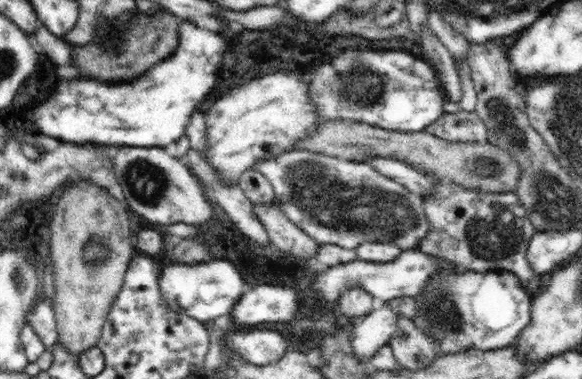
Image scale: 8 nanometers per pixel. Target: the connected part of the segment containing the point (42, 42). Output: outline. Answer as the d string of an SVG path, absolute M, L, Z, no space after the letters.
M43 24L31 35L42 56L58 67L71 68L73 45L52 34Z

